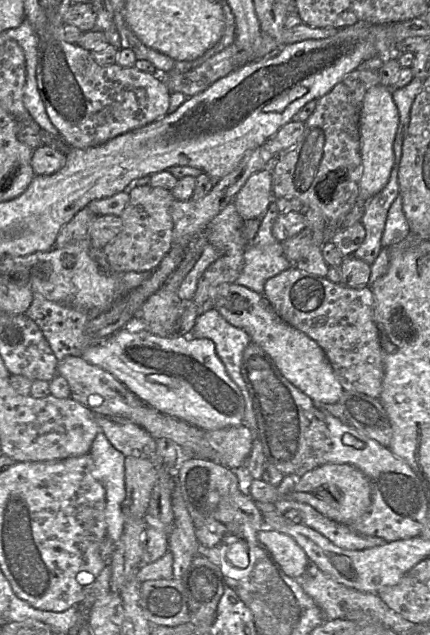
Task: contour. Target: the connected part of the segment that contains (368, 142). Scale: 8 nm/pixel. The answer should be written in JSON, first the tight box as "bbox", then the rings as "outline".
{"bbox":[358,84,399,202],"outline":[[[382,84],[371,87],[365,94],[360,113],[360,144],[363,172],[358,200],[367,202],[388,183],[394,165],[394,140],[399,123],[399,111],[390,88]]]}

